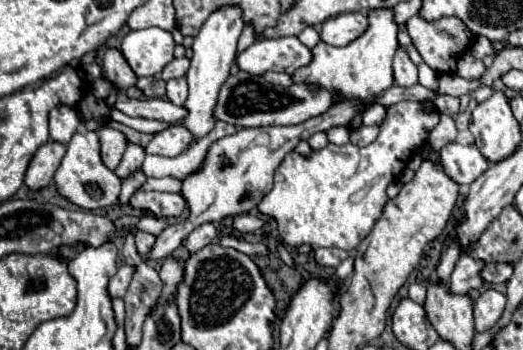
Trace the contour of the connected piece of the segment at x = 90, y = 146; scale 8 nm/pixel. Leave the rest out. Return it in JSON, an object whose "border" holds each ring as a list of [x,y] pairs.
{"border":[[[79,129],[67,143],[67,153],[61,161],[61,167],[55,173],[55,185],[63,197],[83,209],[101,209],[117,203],[121,191],[121,179],[109,171],[99,157],[99,137],[95,131]]]}

